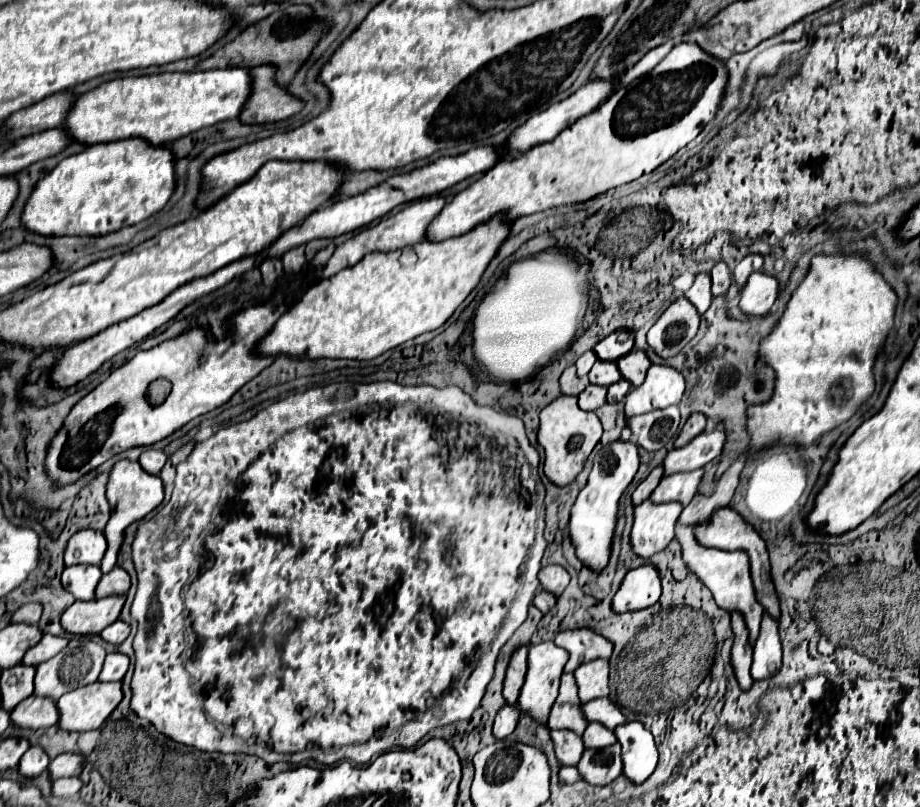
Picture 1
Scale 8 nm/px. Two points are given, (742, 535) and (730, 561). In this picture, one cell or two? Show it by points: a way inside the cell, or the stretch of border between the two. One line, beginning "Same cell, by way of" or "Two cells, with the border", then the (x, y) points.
Two cells, with the border (694, 529), (699, 544), (705, 548), (731, 552), (743, 551), (748, 554), (748, 567), (751, 573), (752, 587), (761, 607)

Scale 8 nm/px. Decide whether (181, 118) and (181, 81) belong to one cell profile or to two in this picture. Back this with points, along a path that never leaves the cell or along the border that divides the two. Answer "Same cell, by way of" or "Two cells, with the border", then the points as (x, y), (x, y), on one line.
Same cell, by way of (183, 99)

